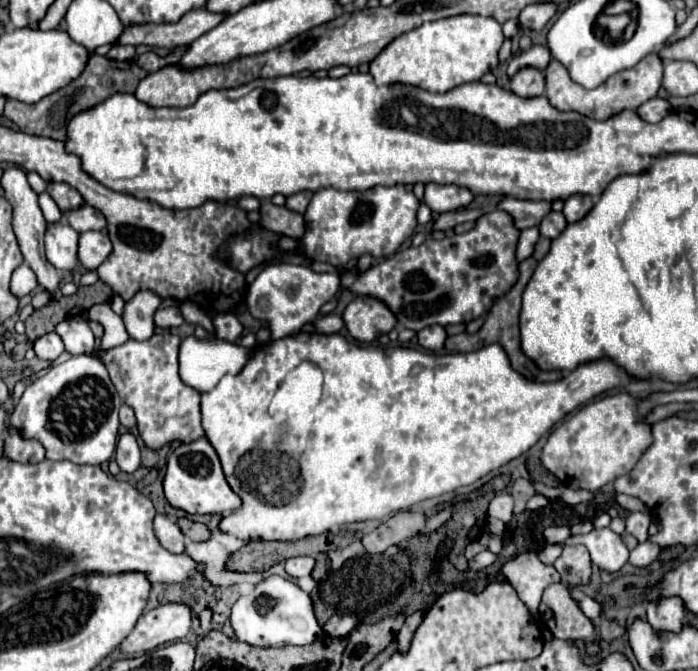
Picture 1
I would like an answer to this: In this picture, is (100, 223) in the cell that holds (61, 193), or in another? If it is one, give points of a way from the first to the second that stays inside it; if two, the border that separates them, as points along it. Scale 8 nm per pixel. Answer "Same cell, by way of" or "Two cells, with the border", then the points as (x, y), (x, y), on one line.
Two cells, with the border (65, 214), (69, 213), (70, 211), (73, 211), (74, 209), (78, 209), (78, 207), (82, 207), (82, 205), (85, 204)

